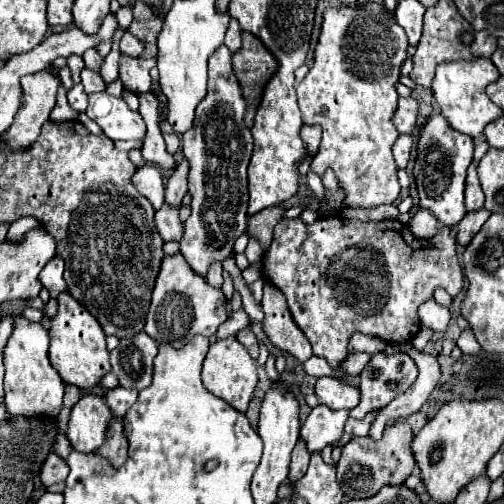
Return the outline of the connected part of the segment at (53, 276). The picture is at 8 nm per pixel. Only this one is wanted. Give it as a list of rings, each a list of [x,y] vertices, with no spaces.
[[[54,256],[42,270],[42,274],[38,276],[38,280],[42,282],[42,286],[50,292],[50,298],[56,298],[58,294],[66,292],[66,282],[62,278],[64,272],[64,264],[58,256]]]

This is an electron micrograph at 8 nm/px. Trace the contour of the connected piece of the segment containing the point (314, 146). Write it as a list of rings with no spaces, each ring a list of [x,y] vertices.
[[[304,126],[302,138],[308,146],[308,154],[314,156],[318,152],[318,146],[320,146],[320,140],[322,140],[322,128],[320,126]]]

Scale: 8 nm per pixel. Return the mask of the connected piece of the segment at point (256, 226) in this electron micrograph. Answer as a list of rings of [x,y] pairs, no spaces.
[[[274,206],[274,208],[266,208],[248,218],[248,232],[260,242],[264,252],[268,250],[268,246],[272,242],[272,230],[282,220],[284,212],[286,212],[284,206]]]

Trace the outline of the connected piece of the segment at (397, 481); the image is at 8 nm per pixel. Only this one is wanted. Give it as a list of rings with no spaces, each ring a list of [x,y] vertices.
[[[396,422],[384,430],[382,440],[370,442],[368,438],[354,438],[354,442],[342,448],[338,462],[338,484],[350,498],[372,498],[382,486],[400,486],[412,474],[416,462],[410,454],[410,442],[414,434],[408,422]]]

